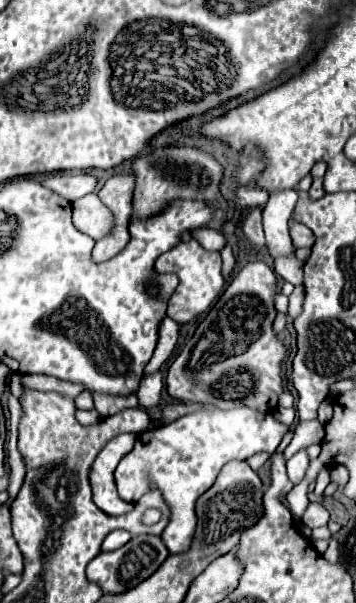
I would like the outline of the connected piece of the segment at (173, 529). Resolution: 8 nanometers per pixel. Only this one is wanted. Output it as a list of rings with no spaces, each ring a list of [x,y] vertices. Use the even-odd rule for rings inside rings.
[[[203,404],[201,410],[195,410],[193,414],[177,418],[175,424],[155,427],[137,436],[133,450],[127,456],[123,456],[123,460],[119,462],[115,470],[115,484],[117,484],[119,496],[125,502],[137,502],[149,490],[149,484],[155,484],[163,492],[163,498],[167,506],[171,508],[171,518],[161,538],[171,554],[179,554],[187,550],[187,546],[191,544],[191,534],[195,532],[195,524],[197,524],[195,500],[213,486],[221,468],[231,460],[247,460],[249,456],[257,452],[273,454],[287,432],[289,432],[289,426],[281,424],[271,412],[259,412],[247,406],[233,408],[233,410],[221,410],[213,404]]]

